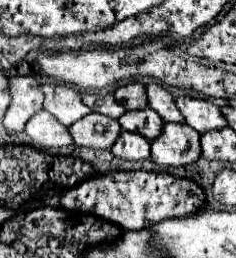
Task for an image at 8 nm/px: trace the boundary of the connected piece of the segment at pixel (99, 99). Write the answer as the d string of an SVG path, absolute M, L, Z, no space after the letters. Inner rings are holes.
M83 93L83 103L89 105L93 111L97 113L103 113L107 117L113 117L113 119L119 119L127 109L121 107L115 97L111 93L107 95L95 95L95 93Z

